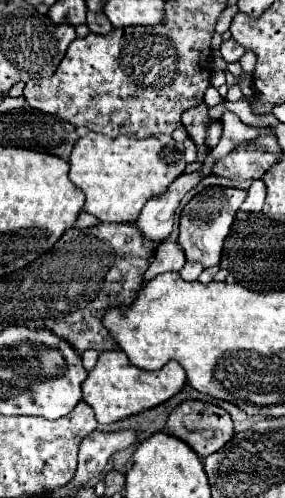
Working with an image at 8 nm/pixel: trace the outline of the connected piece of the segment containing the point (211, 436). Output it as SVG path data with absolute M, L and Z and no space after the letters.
M185 400L183 404L179 404L169 414L165 430L171 436L177 436L183 442L187 442L201 458L207 458L209 454L221 450L231 440L231 436L233 436L233 420L223 408L219 408L215 404L201 402L201 400Z

